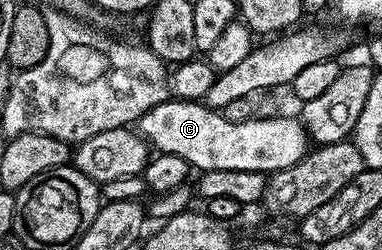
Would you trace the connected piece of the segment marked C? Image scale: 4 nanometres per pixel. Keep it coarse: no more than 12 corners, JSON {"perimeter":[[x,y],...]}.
{"perimeter":[[169,98],[138,129],[201,173],[270,174],[306,154],[299,121],[235,124]]}

